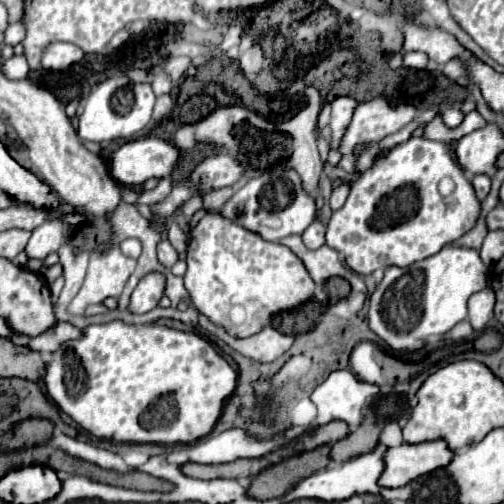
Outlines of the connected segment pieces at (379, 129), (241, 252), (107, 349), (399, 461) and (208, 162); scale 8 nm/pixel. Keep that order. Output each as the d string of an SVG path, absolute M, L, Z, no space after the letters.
M374 98L370 102L358 104L354 120L342 140L342 144L358 142L380 142L384 136L398 132L416 114L416 108L392 108L388 100Z
M206 212L192 228L190 238L184 286L196 310L224 326L232 336L246 338L270 324L272 314L294 308L314 296L316 284L290 248L264 240L260 234L222 218L220 212Z
M112 320L84 326L80 338L64 342L60 350L52 354L52 362L46 364L44 384L58 408L98 438L140 444L192 444L212 432L224 402L236 388L236 372L212 344L198 334L158 324L126 324L122 320Z
M442 438L432 442L400 444L394 448L386 448L384 470L378 478L378 486L382 488L406 486L414 478L446 466L450 458L452 454Z
M218 152L214 156L204 158L192 170L192 174L188 176L188 182L192 184L194 190L204 194L210 188L216 190L216 188L232 186L234 182L238 182L240 176L242 176L242 166L226 152Z

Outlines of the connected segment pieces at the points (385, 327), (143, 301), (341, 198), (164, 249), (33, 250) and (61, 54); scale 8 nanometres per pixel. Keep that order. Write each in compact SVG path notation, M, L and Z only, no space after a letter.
M448 244L422 262L414 262L406 268L386 268L384 280L370 298L370 328L392 350L414 352L422 348L426 336L446 334L454 324L462 322L468 316L468 298L486 286L488 268L482 264L478 250Z
M150 272L144 278L140 278L136 290L132 292L130 312L144 314L154 310L160 298L164 296L164 288L166 288L166 276L162 272Z
M344 180L340 186L336 186L336 188L334 188L332 198L330 198L330 206L332 206L332 210L338 210L338 208L346 202L348 192L350 192L350 184L348 184L348 180Z
M166 238L158 242L158 260L166 268L172 268L176 264L176 260L178 260L178 252L172 248L172 244Z
M50 218L38 228L32 230L32 236L26 246L28 258L40 258L44 260L50 252L56 252L68 238L68 232L64 228L62 218Z
M58 42L58 44L52 44L50 48L46 48L46 52L42 56L42 66L46 70L62 70L82 58L84 58L82 48L78 48L76 44L70 44L70 42Z

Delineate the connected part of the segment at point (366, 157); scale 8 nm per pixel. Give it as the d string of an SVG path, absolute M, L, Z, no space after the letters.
M374 146L374 148L370 148L368 152L364 152L358 160L356 160L356 166L354 166L354 172L356 174L360 174L362 170L366 170L372 162L374 162L374 156L378 156L378 152L380 152L380 146Z

